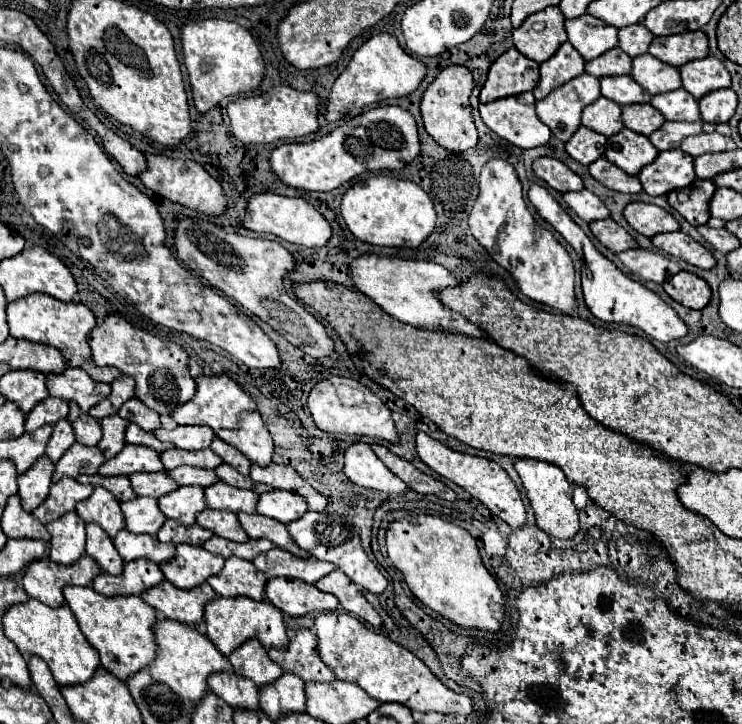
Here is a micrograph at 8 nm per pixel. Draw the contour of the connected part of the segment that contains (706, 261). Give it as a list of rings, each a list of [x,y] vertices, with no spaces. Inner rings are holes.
[[[682,231],[660,233],[660,235],[654,235],[650,241],[654,243],[654,247],[666,251],[668,255],[680,257],[700,269],[712,269],[716,263],[712,253],[706,247],[702,247],[698,241],[694,241],[690,235],[686,235]]]

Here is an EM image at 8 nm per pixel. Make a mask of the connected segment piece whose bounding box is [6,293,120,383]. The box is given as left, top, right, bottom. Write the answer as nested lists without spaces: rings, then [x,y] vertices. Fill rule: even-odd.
[[[32,293],[20,301],[8,303],[8,325],[10,325],[10,335],[16,339],[26,339],[32,343],[42,343],[56,347],[64,363],[68,367],[80,367],[84,369],[92,379],[100,383],[112,383],[114,379],[120,377],[120,371],[116,367],[96,367],[90,361],[90,345],[88,345],[88,333],[96,327],[94,313],[82,305],[82,303],[62,303],[54,297],[46,297],[46,293]]]

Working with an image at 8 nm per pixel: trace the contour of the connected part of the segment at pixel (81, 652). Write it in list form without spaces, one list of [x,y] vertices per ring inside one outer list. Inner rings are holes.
[[[28,599],[26,603],[12,605],[6,611],[2,623],[4,623],[6,637],[20,649],[22,655],[26,655],[26,657],[36,655],[46,661],[46,665],[50,667],[58,685],[62,685],[62,687],[80,685],[94,677],[94,673],[100,665],[98,653],[86,641],[82,631],[78,629],[76,617],[68,605],[62,605],[60,609],[52,609],[52,607],[40,605],[40,601],[36,601],[36,599]]]

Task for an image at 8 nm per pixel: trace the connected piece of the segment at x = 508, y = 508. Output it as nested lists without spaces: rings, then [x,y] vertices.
[[[422,431],[416,433],[416,451],[418,451],[418,457],[430,469],[434,469],[438,475],[442,475],[448,481],[452,481],[452,483],[460,485],[462,489],[466,489],[472,497],[482,501],[490,509],[490,513],[494,513],[496,517],[506,521],[510,527],[516,529],[516,527],[520,527],[524,523],[526,509],[522,505],[520,493],[518,493],[514,481],[508,477],[508,473],[496,461],[490,461],[486,457],[478,457],[478,455],[466,455],[466,453],[452,451],[450,447],[446,447],[444,443],[428,437]]]

